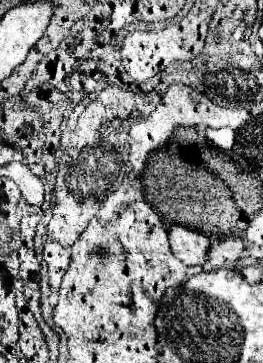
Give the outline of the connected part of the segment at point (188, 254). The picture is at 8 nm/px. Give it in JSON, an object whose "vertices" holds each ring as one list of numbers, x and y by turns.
{"vertices":[[172,225,170,231,170,247,172,253,186,265,204,265,208,261,210,253,210,241,208,237,186,229,182,225]]}

